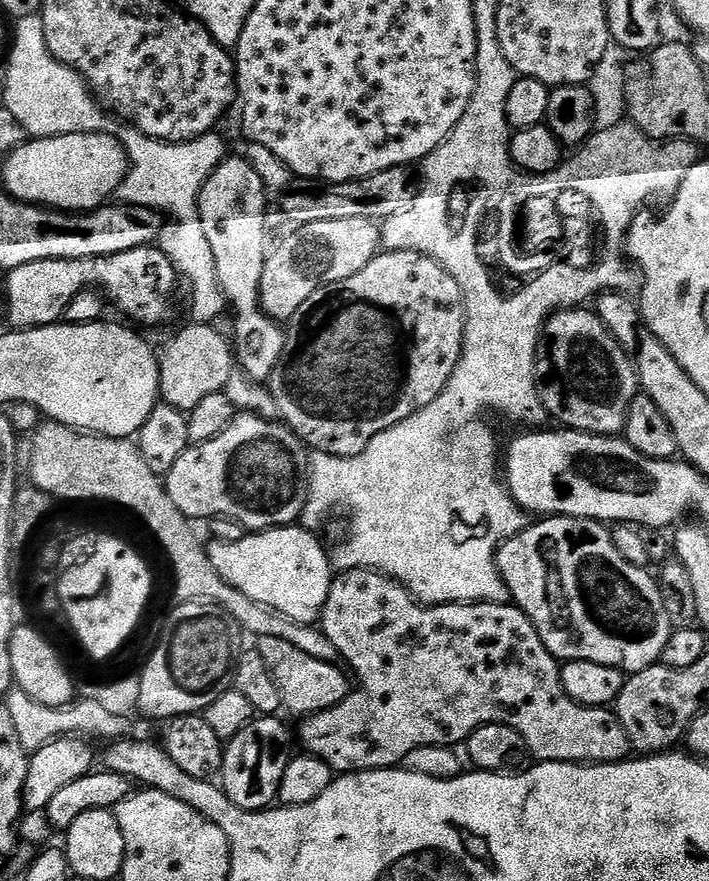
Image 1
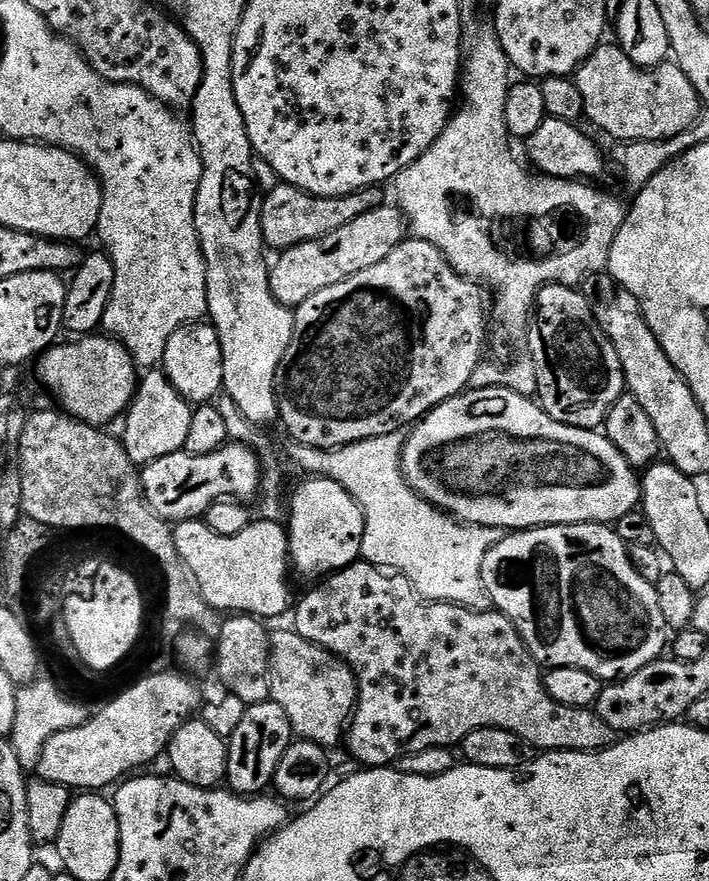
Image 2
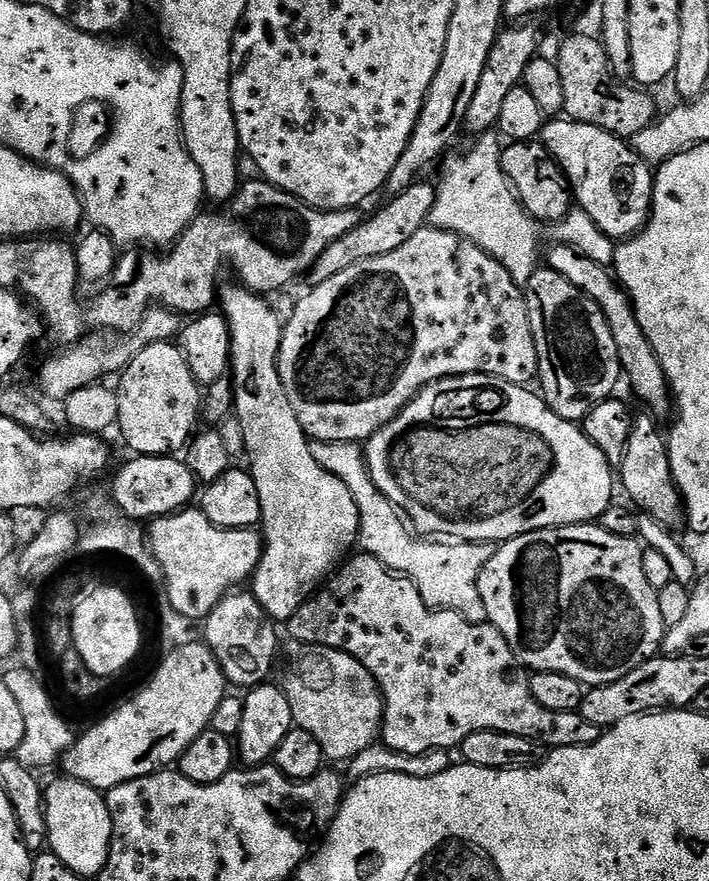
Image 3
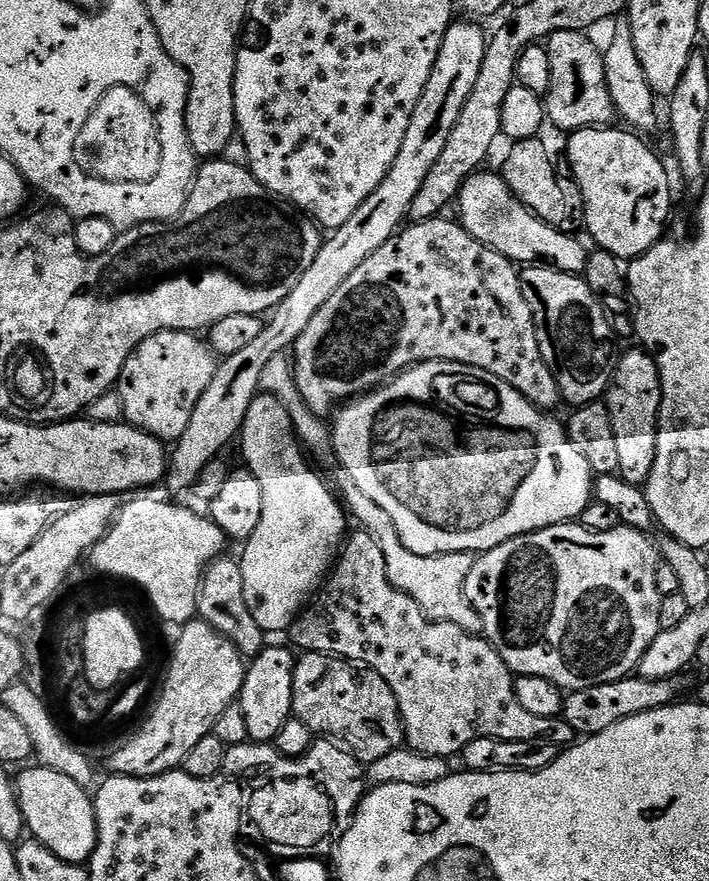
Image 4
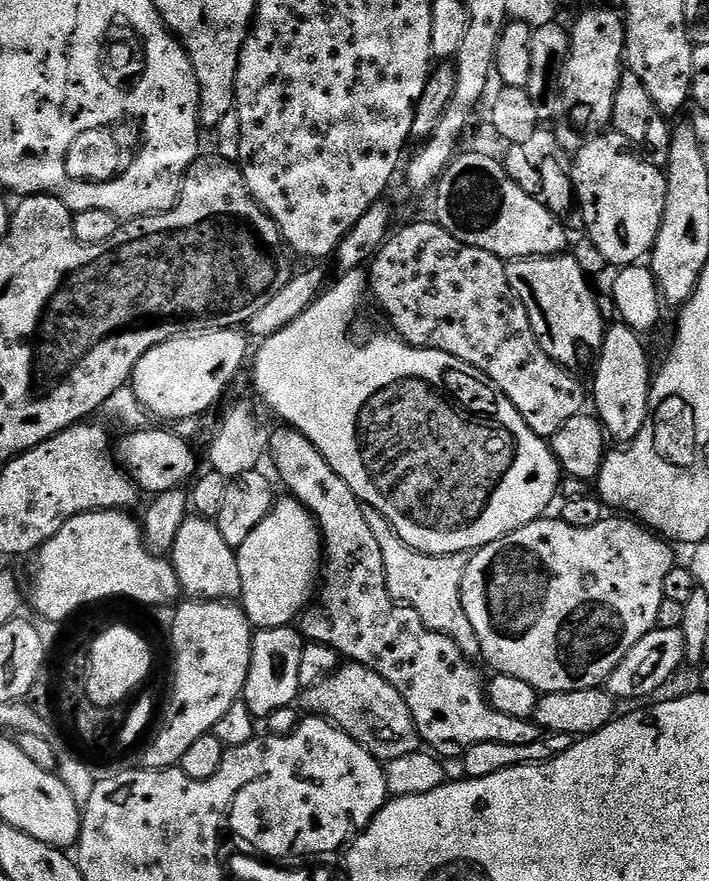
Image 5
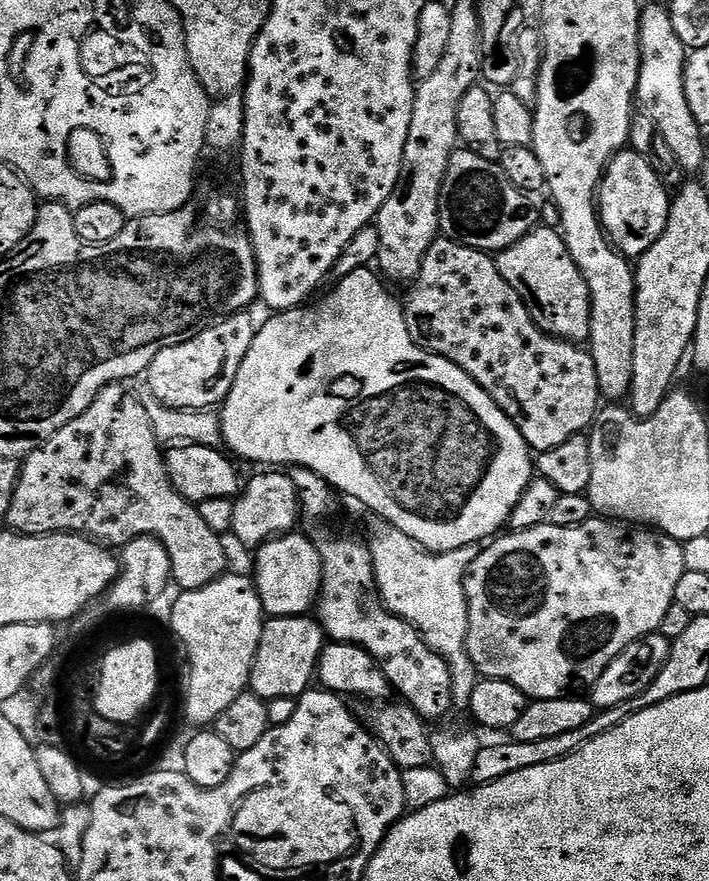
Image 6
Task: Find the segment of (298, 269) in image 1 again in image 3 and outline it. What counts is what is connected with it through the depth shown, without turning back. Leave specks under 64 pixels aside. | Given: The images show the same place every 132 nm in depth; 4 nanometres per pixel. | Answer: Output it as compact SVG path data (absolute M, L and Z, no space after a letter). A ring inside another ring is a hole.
M417 182L411 184L404 192L395 193L391 199L392 201L370 220L368 218L361 219L360 225L354 230L350 230L350 234L346 234L346 238L338 238L338 242L334 242L334 246L326 246L326 250L322 250L322 254L310 269L313 285L326 282L326 278L334 278L334 274L342 274L342 270L346 270L366 258L390 254L390 250L398 250L398 246L404 245L409 238L414 238L414 234L418 234L418 230L426 227L432 219L436 189L431 183L428 185Z

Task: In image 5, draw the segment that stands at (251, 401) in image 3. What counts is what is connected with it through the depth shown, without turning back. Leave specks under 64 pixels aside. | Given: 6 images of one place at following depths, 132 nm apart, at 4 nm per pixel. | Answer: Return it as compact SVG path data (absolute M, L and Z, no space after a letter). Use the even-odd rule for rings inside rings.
M287 494L281 495L273 503L270 514L266 514L266 518L262 518L262 522L258 522L258 526L254 526L254 530L250 530L250 538L246 538L246 542L242 542L242 546L236 549L236 557L238 558L238 571L242 574L242 590L239 599L242 601L244 613L247 614L248 620L251 622L253 629L261 628L286 628L289 627L299 617L300 613L308 607L313 599L314 593L318 588L318 577L322 572L322 537L320 528L316 525L316 520L312 516L312 511L302 502L298 502L296 497Z

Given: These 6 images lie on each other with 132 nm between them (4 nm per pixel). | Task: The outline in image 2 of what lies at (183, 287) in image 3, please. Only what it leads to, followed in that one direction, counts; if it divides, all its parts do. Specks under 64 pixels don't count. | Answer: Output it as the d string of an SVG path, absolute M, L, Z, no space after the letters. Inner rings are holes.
M282 182L263 197L264 205L260 211L260 221L265 245L269 249L283 250L298 246L302 242L320 240L326 234L354 222L354 218L362 218L362 214L385 207L384 191L383 187L377 186L363 188L345 196L311 196L301 188Z

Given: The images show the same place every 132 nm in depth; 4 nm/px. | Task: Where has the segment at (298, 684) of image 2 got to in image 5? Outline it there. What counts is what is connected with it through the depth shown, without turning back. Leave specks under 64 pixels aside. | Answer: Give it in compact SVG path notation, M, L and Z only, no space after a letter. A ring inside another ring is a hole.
M344 662L333 674L324 677L309 688L303 689L303 711L314 716L323 716L336 727L341 728L354 742L358 742L368 753L381 762L402 758L406 754L421 751L422 741L414 726L410 706L374 670L361 664Z

